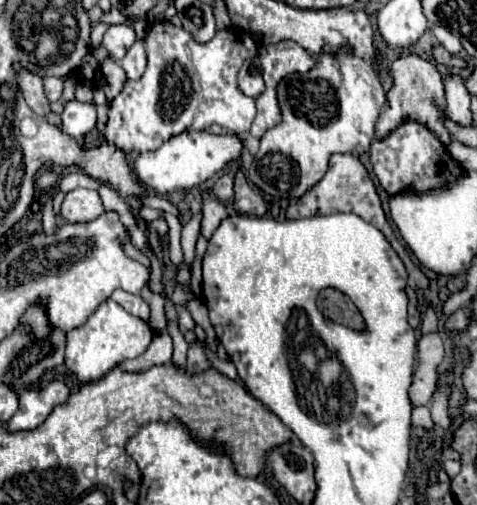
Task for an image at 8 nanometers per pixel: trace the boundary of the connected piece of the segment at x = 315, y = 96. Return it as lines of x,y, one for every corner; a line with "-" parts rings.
339,49
339,51
335,51
335,53
337,53
337,55
331,55
331,53
325,53
325,51
323,51
321,57
315,59
315,67
313,67
311,71
307,71
307,73
303,73
303,75
293,73
293,75
285,77
285,79
279,83
279,87
277,87
277,99
279,99
279,107
281,107
281,113
283,113
283,121
281,121
277,127
269,129
269,131
261,137
261,147
259,147
259,151
257,151
257,157
253,157
253,163
251,163
251,167
247,169
247,177
249,177
263,193
267,193
267,195
271,195
271,197
279,197
279,199
299,199
303,193
307,193
307,189
311,189
311,187
325,175
325,171
327,171
327,161
329,161
329,157
331,157
333,153
355,153
355,151
357,151
357,153
361,155
361,153
369,151
369,145
371,145
373,135
375,135
375,123
377,123
381,105
385,103
385,89
383,89
383,85
381,85
377,73
375,73
375,69
373,69
373,65
371,65
369,61
365,61
365,59
361,59
361,57
353,55
353,53
347,53
347,51
343,51
343,49

